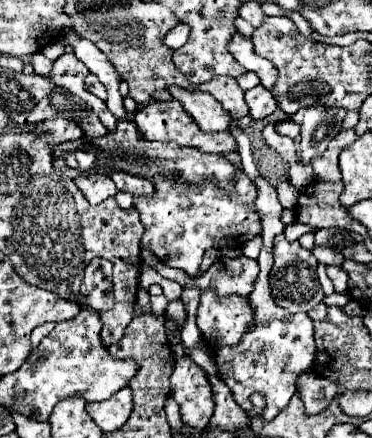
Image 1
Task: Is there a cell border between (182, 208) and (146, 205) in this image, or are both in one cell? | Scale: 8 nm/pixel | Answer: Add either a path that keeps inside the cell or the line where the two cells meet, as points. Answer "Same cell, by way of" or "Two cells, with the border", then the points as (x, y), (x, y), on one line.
Same cell, by way of (162, 208)

